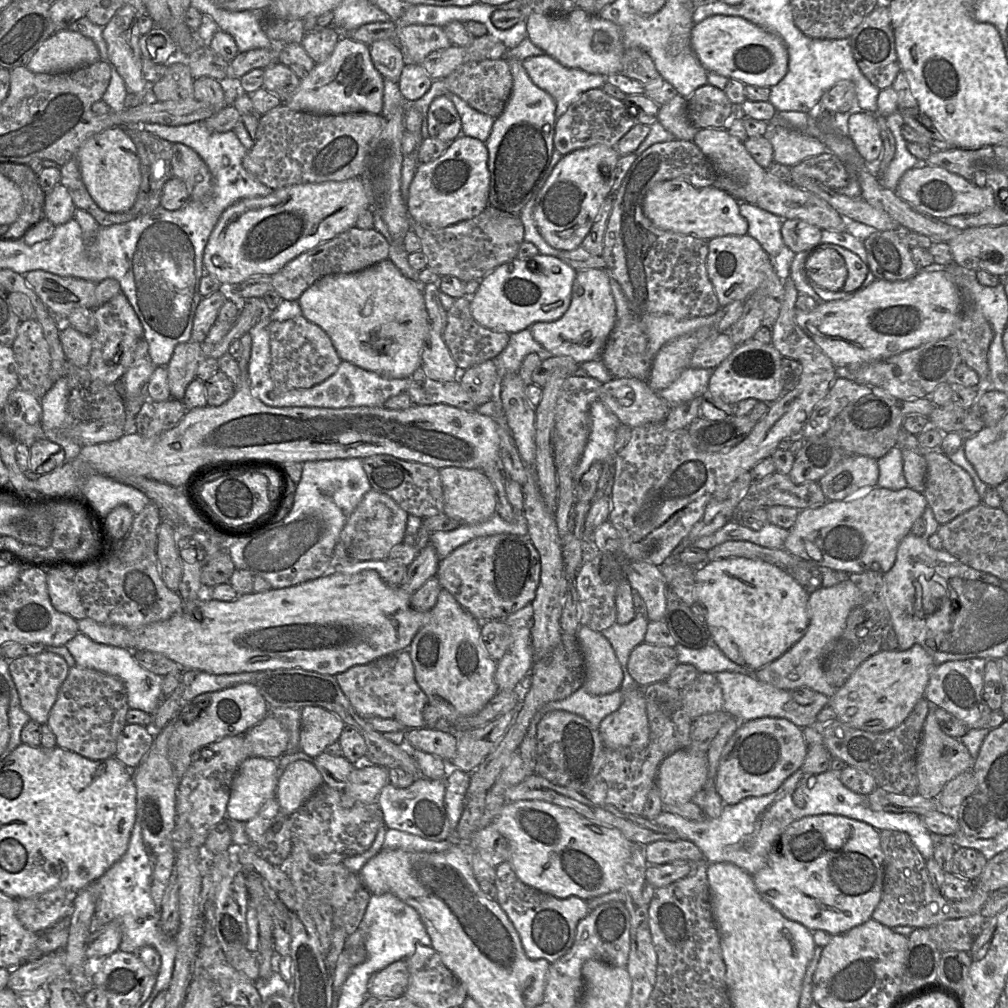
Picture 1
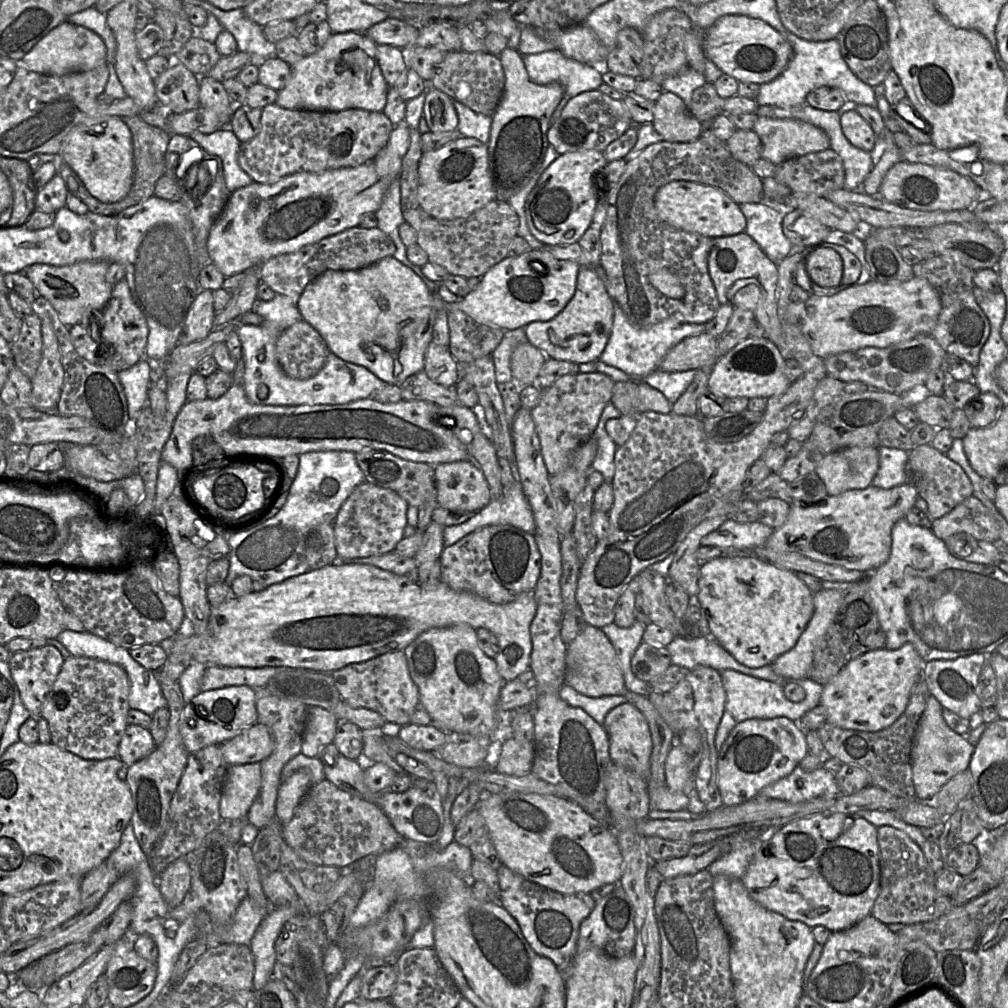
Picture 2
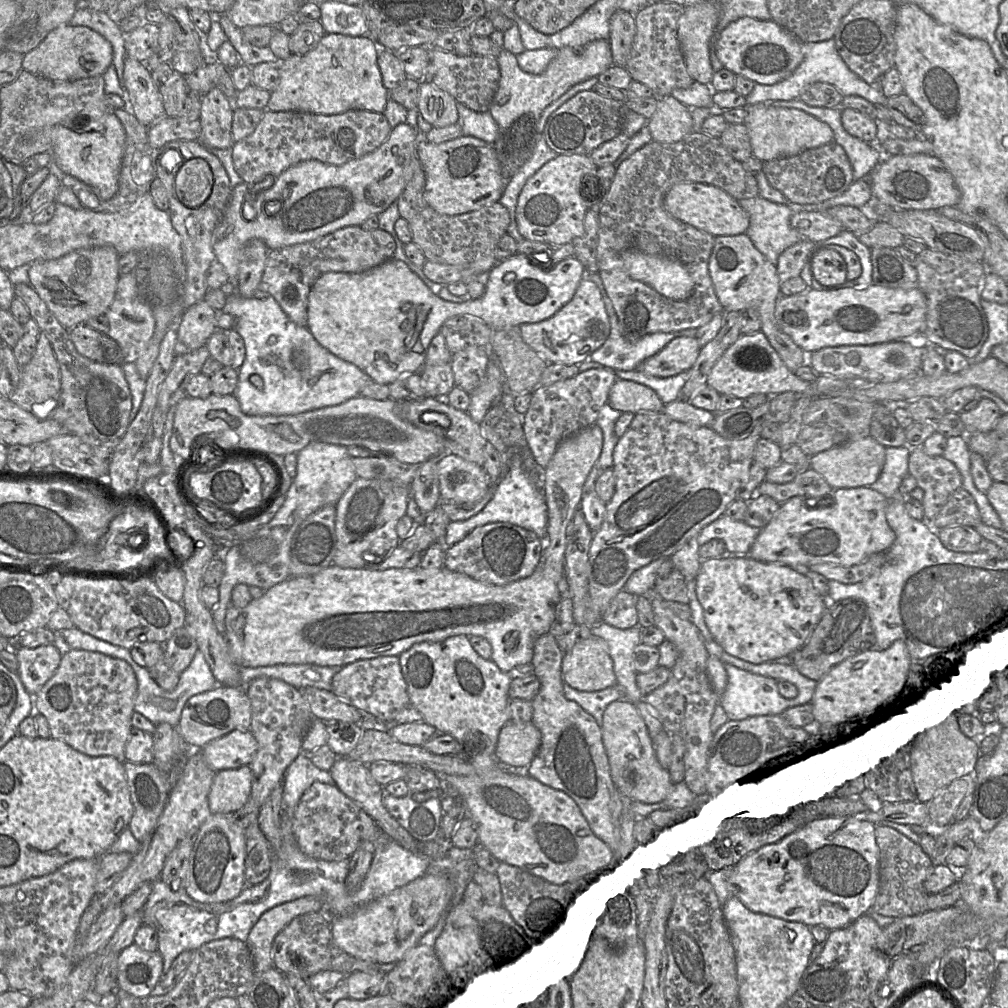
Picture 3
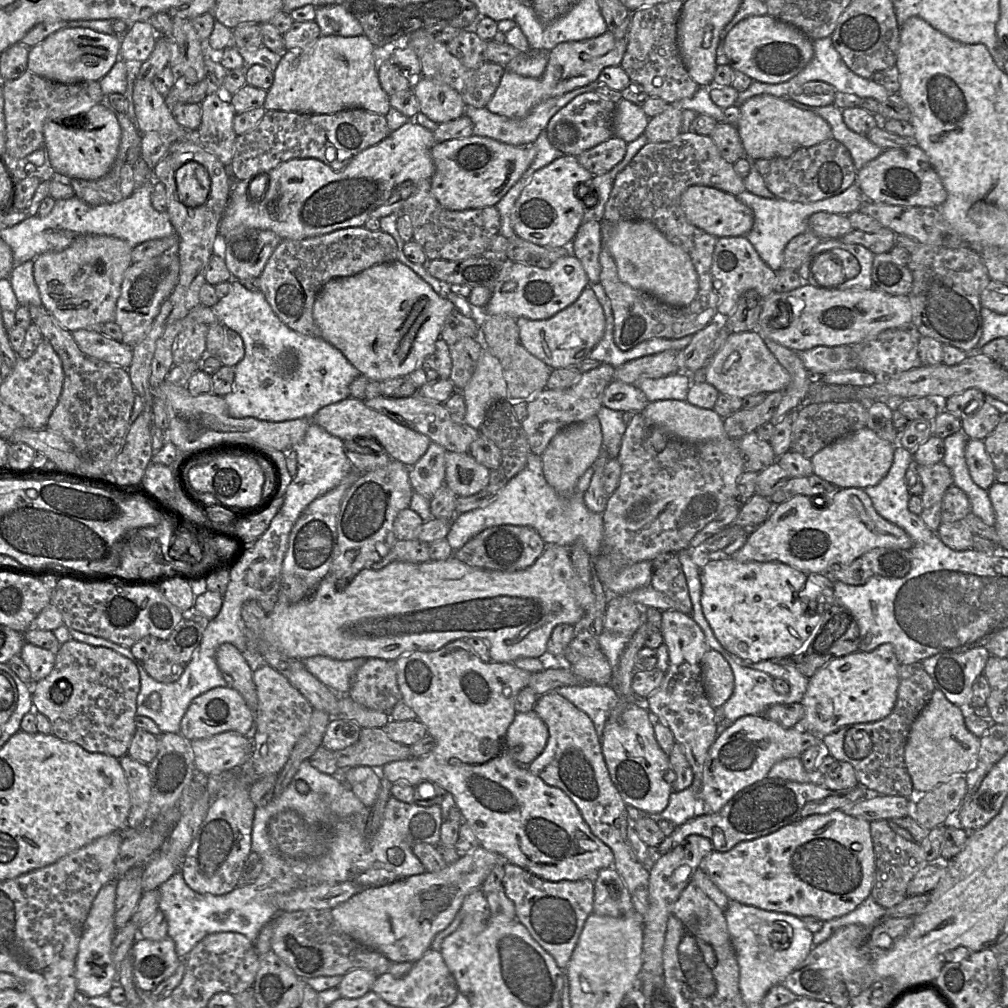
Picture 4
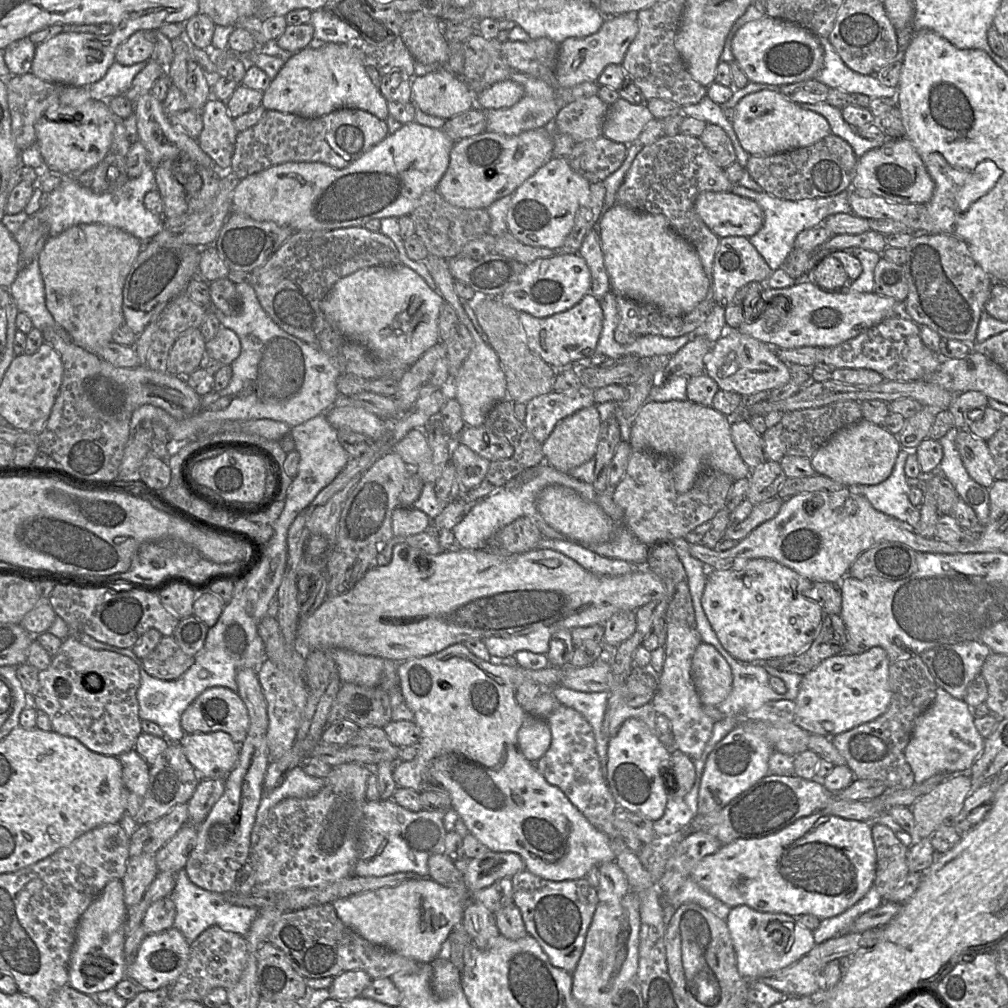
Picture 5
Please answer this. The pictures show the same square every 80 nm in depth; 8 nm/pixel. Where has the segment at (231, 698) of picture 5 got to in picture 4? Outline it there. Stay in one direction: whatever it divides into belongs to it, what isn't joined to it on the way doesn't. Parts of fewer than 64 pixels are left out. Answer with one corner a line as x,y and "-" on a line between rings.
216,687
192,700
181,720
180,734
188,742
210,738
227,731
248,736
253,733
253,724
254,713
239,692
230,687

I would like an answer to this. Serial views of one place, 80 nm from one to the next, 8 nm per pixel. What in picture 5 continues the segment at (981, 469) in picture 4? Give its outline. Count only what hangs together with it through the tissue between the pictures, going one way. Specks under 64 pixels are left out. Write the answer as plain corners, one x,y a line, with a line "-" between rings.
961,429
956,437
956,446
970,477
990,489
995,481
995,462
986,441
974,437
966,429

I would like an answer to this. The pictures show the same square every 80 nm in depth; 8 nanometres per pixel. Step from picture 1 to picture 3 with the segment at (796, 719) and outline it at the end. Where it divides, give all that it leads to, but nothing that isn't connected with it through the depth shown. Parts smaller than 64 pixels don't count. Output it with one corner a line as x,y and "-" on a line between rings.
725,664
728,681
724,694
717,705
711,720
711,731
715,734
728,721
741,721
753,716
781,715
786,709
803,705
784,700
778,690
777,681
773,678
757,675

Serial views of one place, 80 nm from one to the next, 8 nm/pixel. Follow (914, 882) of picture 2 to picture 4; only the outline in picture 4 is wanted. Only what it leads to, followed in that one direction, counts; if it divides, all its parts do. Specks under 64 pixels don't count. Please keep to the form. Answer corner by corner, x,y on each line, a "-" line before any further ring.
887,820
873,821
870,823
870,828
875,854
875,879
870,895
878,905
889,909
907,897
908,883
929,862
920,843
906,840
898,835

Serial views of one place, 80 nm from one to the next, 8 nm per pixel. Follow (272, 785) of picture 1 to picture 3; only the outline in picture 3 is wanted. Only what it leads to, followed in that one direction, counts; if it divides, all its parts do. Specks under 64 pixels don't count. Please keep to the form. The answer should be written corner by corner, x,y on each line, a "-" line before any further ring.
249,765
215,773
208,795
211,813
233,814
251,797
253,774

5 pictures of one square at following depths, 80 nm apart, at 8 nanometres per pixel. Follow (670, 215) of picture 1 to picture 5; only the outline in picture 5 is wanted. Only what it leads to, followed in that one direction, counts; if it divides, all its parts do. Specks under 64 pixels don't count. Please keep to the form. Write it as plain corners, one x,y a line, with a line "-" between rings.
705,191
698,195
695,209
719,238
749,238
762,228
764,222
763,211
755,201
733,192

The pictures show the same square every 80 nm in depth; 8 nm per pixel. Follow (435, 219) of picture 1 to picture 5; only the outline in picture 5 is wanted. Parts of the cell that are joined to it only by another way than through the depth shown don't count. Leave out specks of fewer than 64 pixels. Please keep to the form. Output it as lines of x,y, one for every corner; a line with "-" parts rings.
546,127
516,136
483,132
460,139
451,149
448,168
436,189
453,206
486,209
496,200
513,195
527,178
545,165
553,157
553,146
552,134

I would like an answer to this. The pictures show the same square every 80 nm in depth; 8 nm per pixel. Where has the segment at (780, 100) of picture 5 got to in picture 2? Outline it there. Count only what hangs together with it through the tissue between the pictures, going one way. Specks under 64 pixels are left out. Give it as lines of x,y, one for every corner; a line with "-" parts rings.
761,116
753,131
762,143
761,158
775,165
830,148
829,136
822,129
801,120

